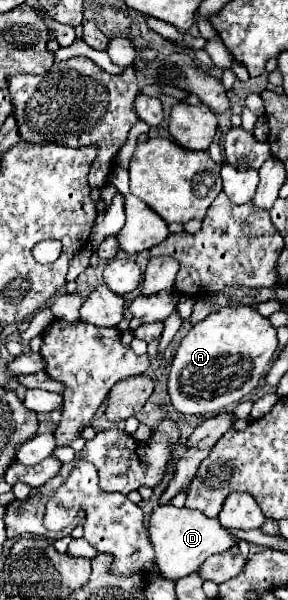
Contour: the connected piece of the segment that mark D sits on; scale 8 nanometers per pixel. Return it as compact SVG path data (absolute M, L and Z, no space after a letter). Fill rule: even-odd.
M172 503L160 505L154 509L150 523L148 523L148 535L156 551L156 565L160 573L166 579L180 579L186 577L202 567L202 563L214 555L214 553L224 553L232 547L238 547L238 537L232 535L218 517L206 517L202 511L194 511L188 507L174 507Z

